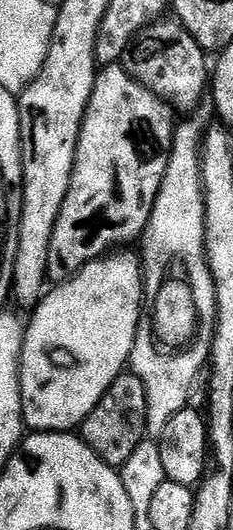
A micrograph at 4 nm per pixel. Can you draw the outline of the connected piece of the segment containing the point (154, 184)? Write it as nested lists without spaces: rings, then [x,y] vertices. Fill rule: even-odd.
[[[122,65],[102,68],[96,74],[93,93],[85,109],[81,133],[77,141],[77,153],[73,173],[69,181],[69,193],[57,221],[53,225],[49,253],[47,254],[47,279],[58,285],[78,275],[87,263],[106,256],[118,243],[127,243],[146,232],[165,177],[167,158],[171,152],[171,138],[175,136],[177,115],[170,102],[157,98],[133,77],[129,77]]]

